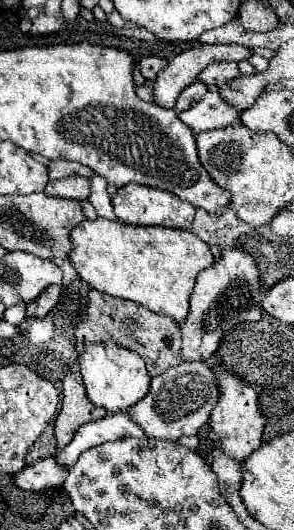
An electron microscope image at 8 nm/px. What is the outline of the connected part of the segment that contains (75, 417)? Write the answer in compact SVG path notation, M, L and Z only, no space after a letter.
M70 370L64 380L62 380L62 408L56 416L54 422L54 436L56 436L56 446L58 450L62 450L66 444L70 444L72 436L76 434L76 430L86 424L86 422L94 422L106 416L104 410L92 406L92 402L88 402L86 394L84 394L84 382L80 378L78 370Z

